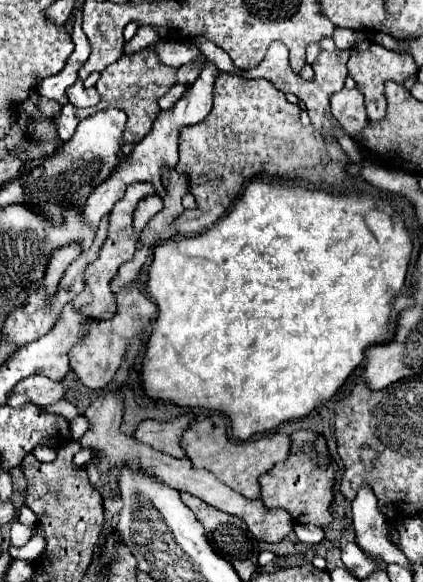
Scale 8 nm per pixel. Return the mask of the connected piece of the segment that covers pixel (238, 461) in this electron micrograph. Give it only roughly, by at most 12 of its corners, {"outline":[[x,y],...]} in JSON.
{"outline":[[221,413],[183,435],[193,467],[247,499],[259,477],[287,459],[291,437],[233,441]]}

